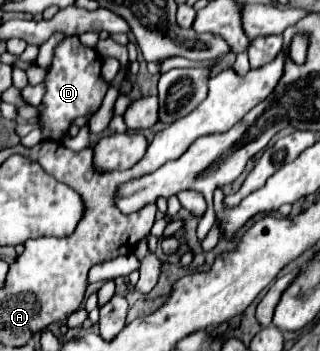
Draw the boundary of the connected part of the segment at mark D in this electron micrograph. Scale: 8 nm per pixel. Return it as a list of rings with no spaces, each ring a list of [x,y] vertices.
[[[65,36],[53,52],[51,66],[45,74],[45,96],[41,100],[43,110],[39,116],[41,132],[45,140],[57,140],[67,134],[71,122],[77,116],[89,118],[93,112],[99,110],[111,82],[105,82],[101,76],[101,56],[95,52],[95,48],[87,48],[79,42],[77,36]]]

